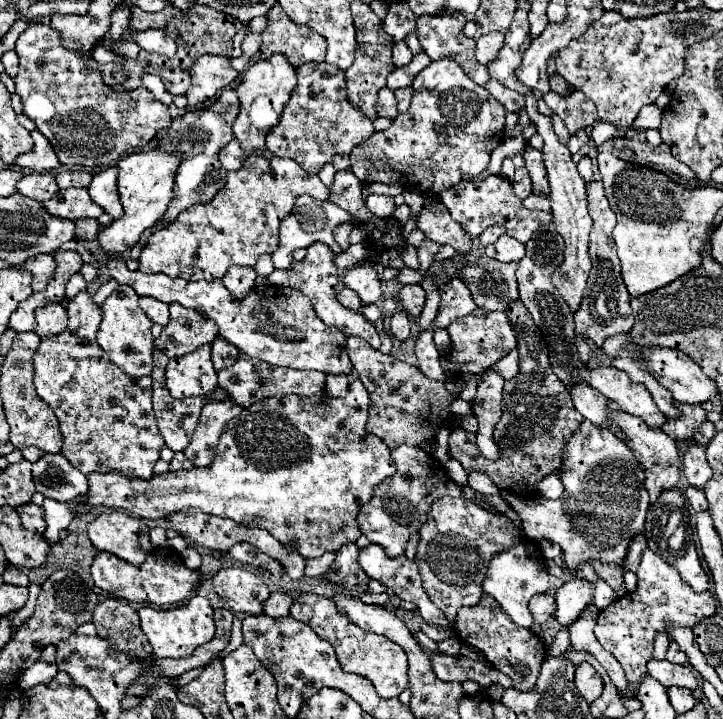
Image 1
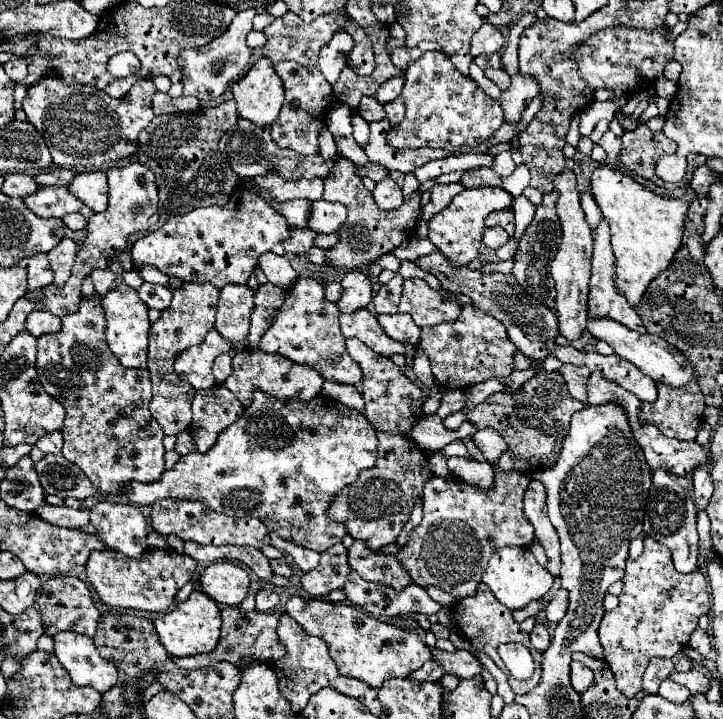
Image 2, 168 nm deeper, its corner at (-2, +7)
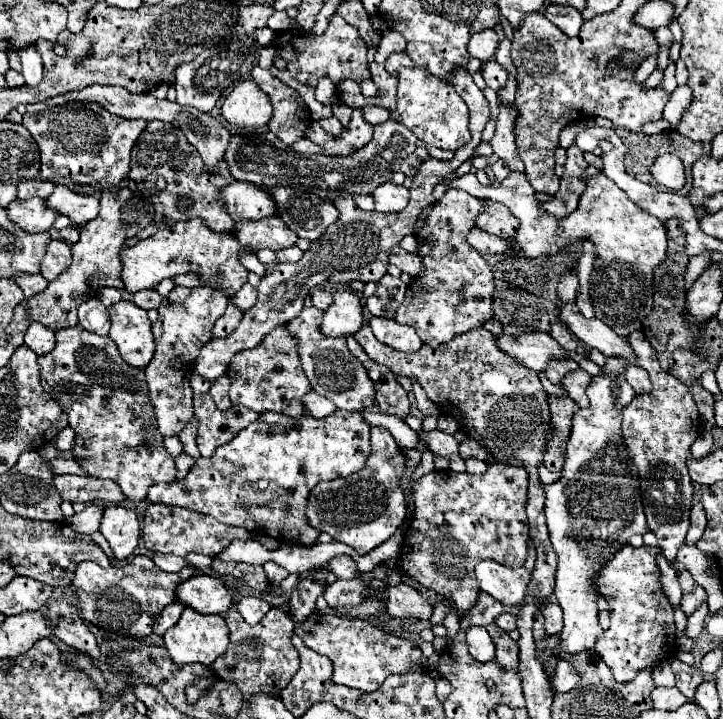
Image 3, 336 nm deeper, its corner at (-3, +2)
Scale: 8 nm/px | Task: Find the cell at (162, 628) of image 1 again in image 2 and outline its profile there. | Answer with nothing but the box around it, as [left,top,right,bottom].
[154,591,220,657]

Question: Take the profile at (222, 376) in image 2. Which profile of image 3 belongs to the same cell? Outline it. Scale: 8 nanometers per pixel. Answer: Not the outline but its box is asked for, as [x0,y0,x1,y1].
[209,374,231,410]

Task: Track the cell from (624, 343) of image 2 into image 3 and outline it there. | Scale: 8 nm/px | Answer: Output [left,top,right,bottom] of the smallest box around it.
[561,304,635,364]

